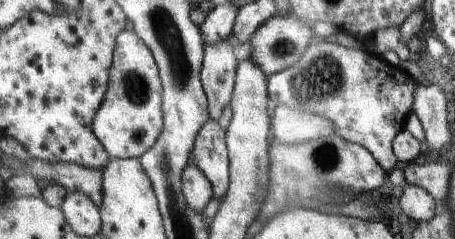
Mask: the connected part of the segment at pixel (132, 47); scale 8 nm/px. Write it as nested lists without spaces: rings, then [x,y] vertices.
[[[127,29],[120,31],[115,40],[107,91],[101,108],[97,110],[96,119],[93,121],[94,134],[104,144],[110,158],[140,159],[155,143],[163,125],[162,93],[163,88],[158,78],[158,68],[156,68],[152,51],[134,31]]]

